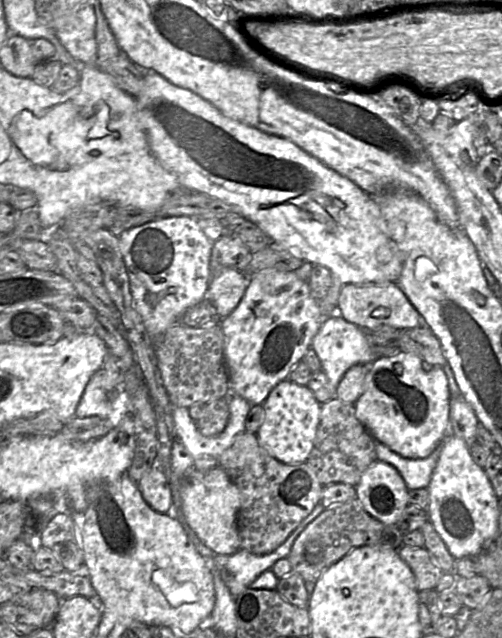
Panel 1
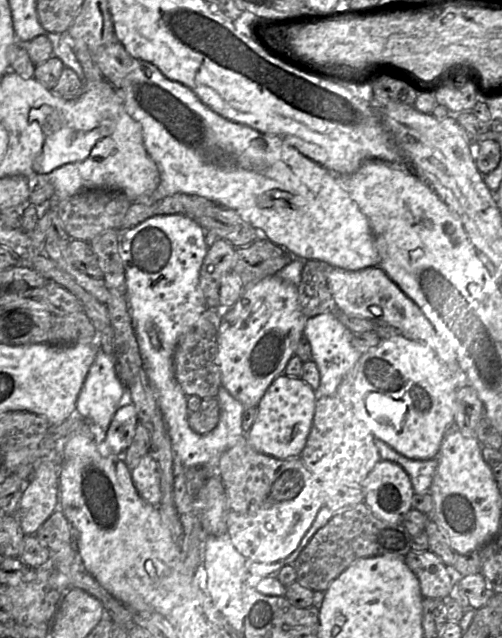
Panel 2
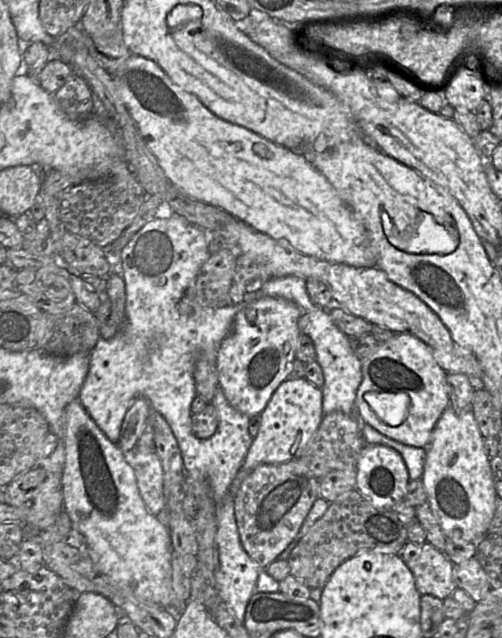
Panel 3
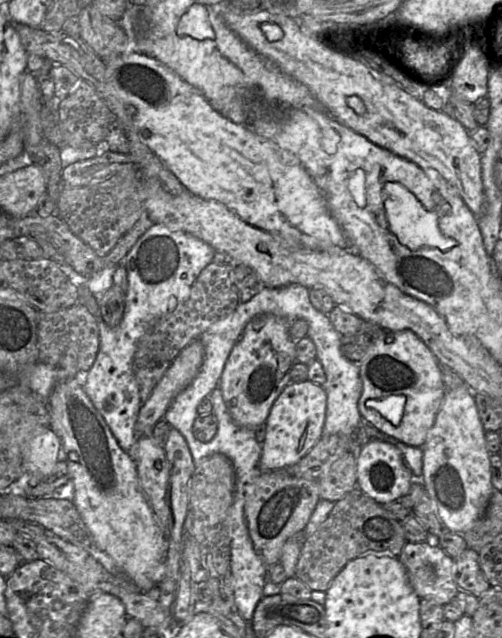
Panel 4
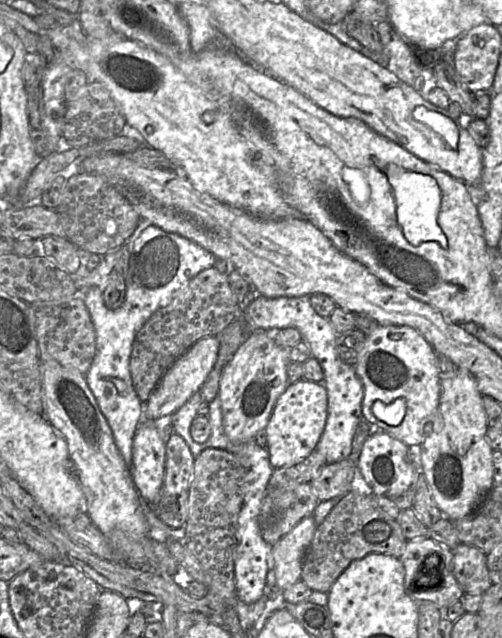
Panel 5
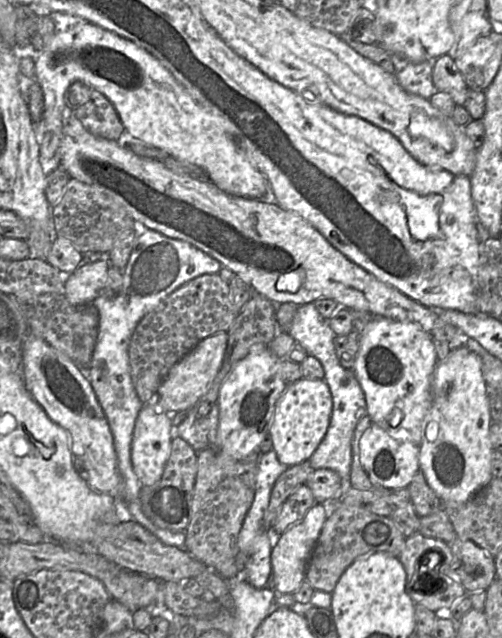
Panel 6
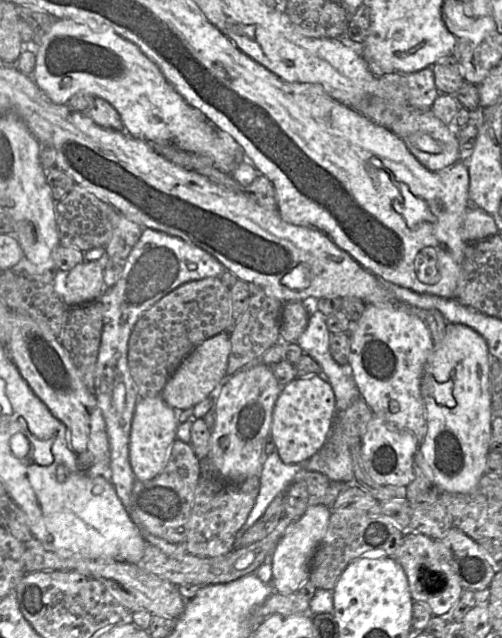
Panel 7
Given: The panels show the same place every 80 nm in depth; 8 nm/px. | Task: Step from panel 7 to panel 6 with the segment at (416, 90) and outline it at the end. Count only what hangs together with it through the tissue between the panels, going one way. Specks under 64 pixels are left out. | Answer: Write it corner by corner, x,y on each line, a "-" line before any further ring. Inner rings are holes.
392,56
394,75
399,85
408,93
425,99
438,91
432,82
432,62
414,63
399,56

